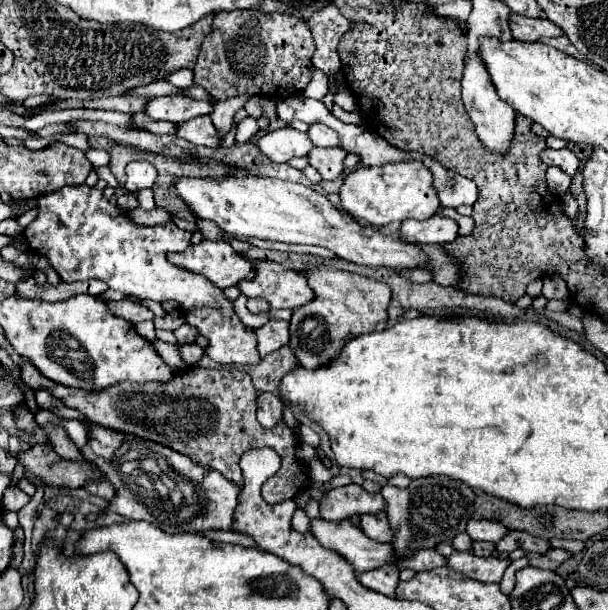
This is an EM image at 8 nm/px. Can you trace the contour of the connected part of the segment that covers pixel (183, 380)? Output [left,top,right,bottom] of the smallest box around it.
[20,362,310,504]

